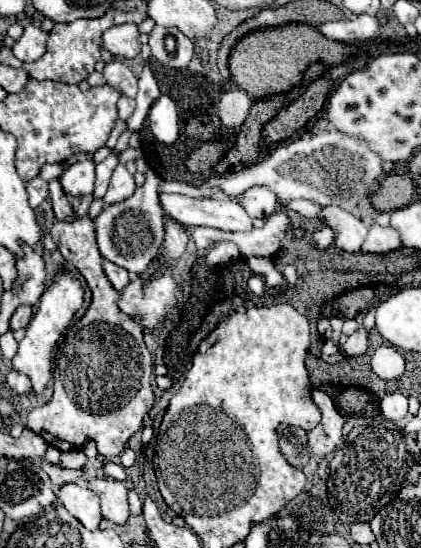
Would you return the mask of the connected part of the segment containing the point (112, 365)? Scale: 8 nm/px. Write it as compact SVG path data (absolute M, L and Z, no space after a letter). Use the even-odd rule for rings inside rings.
M75 214L73 220L55 220L49 234L63 258L83 274L93 292L93 300L87 314L69 328L65 342L59 346L61 354L55 368L53 398L45 406L29 412L27 428L47 436L45 442L59 450L75 450L91 438L97 442L99 454L111 460L125 450L127 440L141 430L143 416L153 408L151 354L145 348L141 324L117 308L121 296L103 272L103 258L89 214Z

